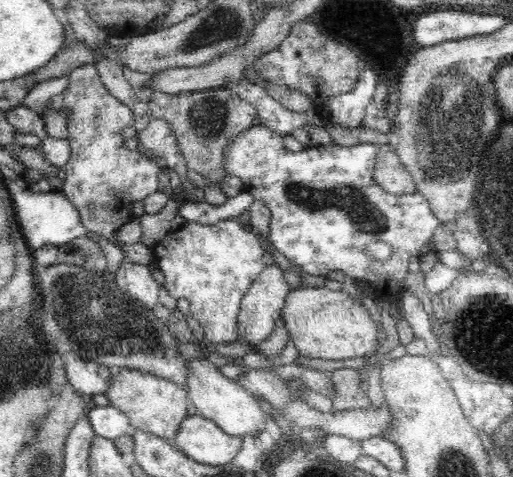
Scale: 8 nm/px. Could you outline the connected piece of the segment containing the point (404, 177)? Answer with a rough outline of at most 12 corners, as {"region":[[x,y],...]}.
{"region":[[394,141],[380,146],[374,180],[396,196],[417,192]]}

